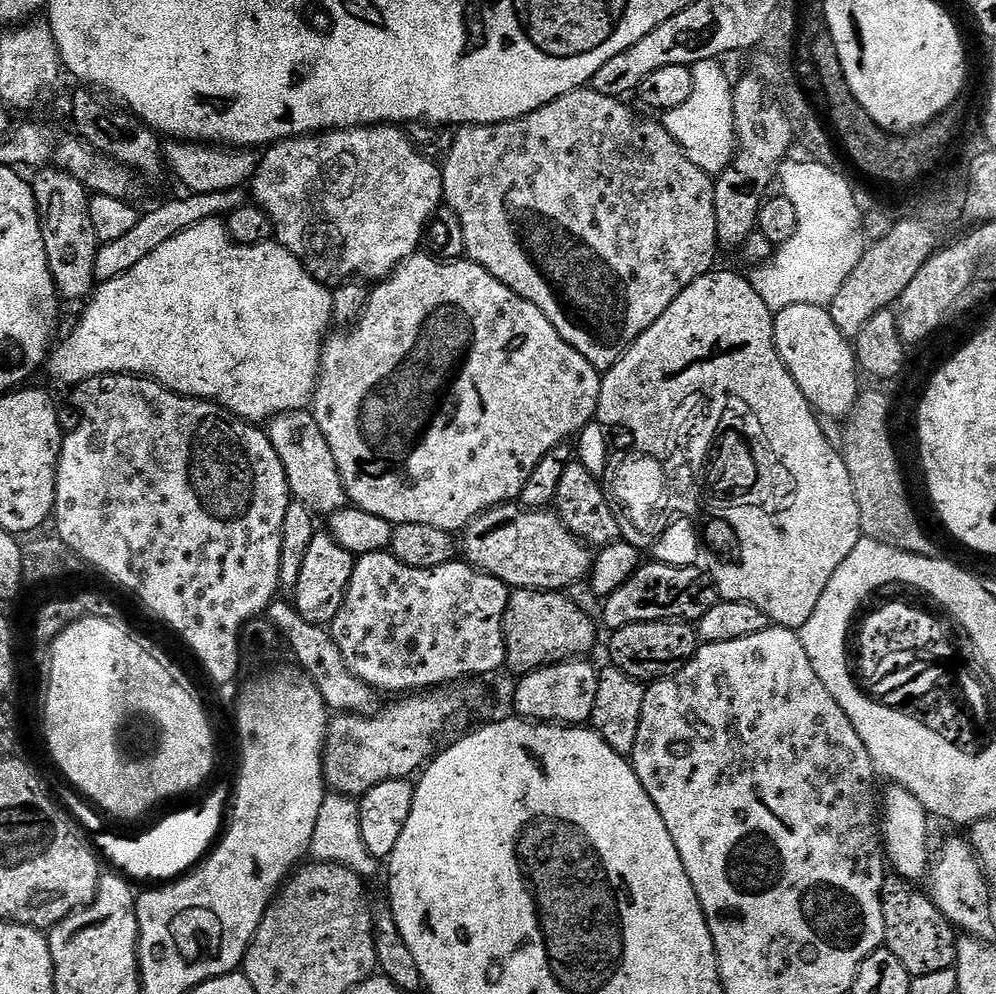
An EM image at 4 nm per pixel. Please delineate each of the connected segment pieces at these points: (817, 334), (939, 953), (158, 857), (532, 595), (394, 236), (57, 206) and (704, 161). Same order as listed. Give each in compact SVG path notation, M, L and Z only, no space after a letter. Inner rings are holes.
M819 304L786 306L786 310L775 313L772 322L772 341L782 358L786 370L798 382L798 390L821 417L847 417L862 391L856 381L858 365L856 349L849 337L834 326L834 318L827 307Z
M895 874L884 881L882 898L882 918L884 919L884 944L906 966L913 977L937 973L953 967L956 962L957 929L938 910L927 891L919 892L915 883Z
M218 789L202 806L180 810L162 819L148 832L128 838L116 834L100 834L94 838L95 847L127 877L152 882L170 882L179 879L206 856L221 833L230 792Z
M517 588L508 597L508 609L504 615L504 641L506 642L507 671L523 674L537 672L551 664L560 664L569 658L584 658L596 644L596 624L560 590L543 588Z
M370 124L366 128L334 128L330 132L317 132L311 136L298 136L295 140L280 140L271 145L259 157L256 173L250 181L250 196L260 209L272 220L276 228L275 243L281 244L290 254L304 261L304 269L314 277L318 283L329 286L339 286L345 280L363 278L368 282L379 282L395 272L397 266L403 264L414 255L417 255L424 239L424 227L428 220L441 207L444 199L444 178L439 163L427 160L414 145L408 141L403 127L391 124Z
M40 170L35 176L36 180L31 181L32 192L40 211L42 242L46 246L46 258L56 290L65 301L87 301L98 283L95 258L101 248L100 239L94 234L94 222L90 222L90 193L68 172Z
M727 67L721 72L692 72L690 98L682 106L663 113L662 123L673 138L682 146L686 158L715 178L724 171L724 165L731 160L736 149L736 131L732 114L733 81Z

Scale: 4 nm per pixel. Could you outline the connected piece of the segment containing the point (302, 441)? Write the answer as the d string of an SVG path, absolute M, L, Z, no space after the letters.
M311 411L283 412L273 416L267 421L266 431L286 470L288 489L295 499L300 500L316 514L331 514L349 505L338 462L334 462L334 450L330 450L330 442L326 434L322 434L322 426L318 426Z

